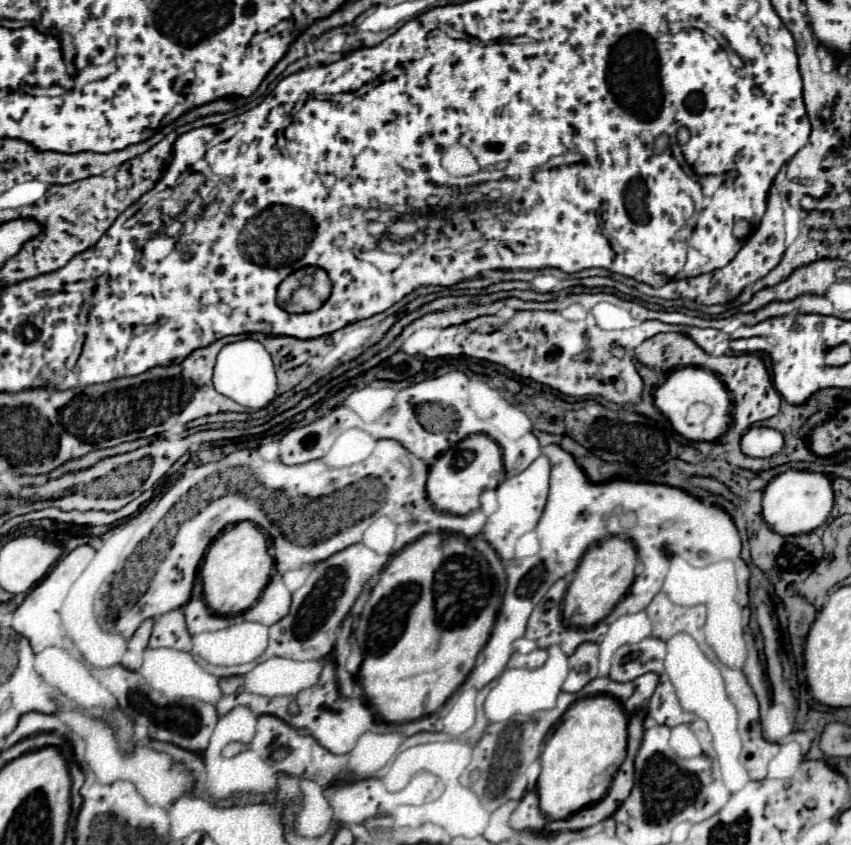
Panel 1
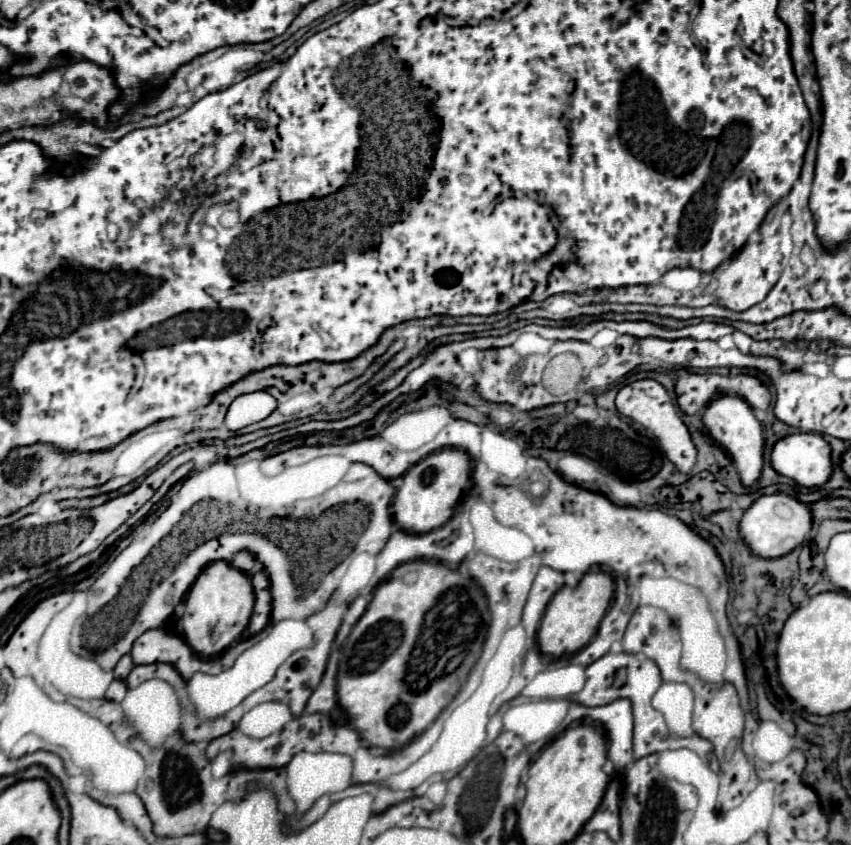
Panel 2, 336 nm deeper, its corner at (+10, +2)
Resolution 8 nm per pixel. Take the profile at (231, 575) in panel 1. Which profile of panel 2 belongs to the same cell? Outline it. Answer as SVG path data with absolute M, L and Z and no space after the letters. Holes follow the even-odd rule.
M216 561L208 565L202 575L192 585L186 597L186 611L180 619L184 641L194 649L194 653L210 659L212 655L220 655L230 645L238 641L242 631L246 629L254 607L254 591L246 573L232 569L224 561Z

